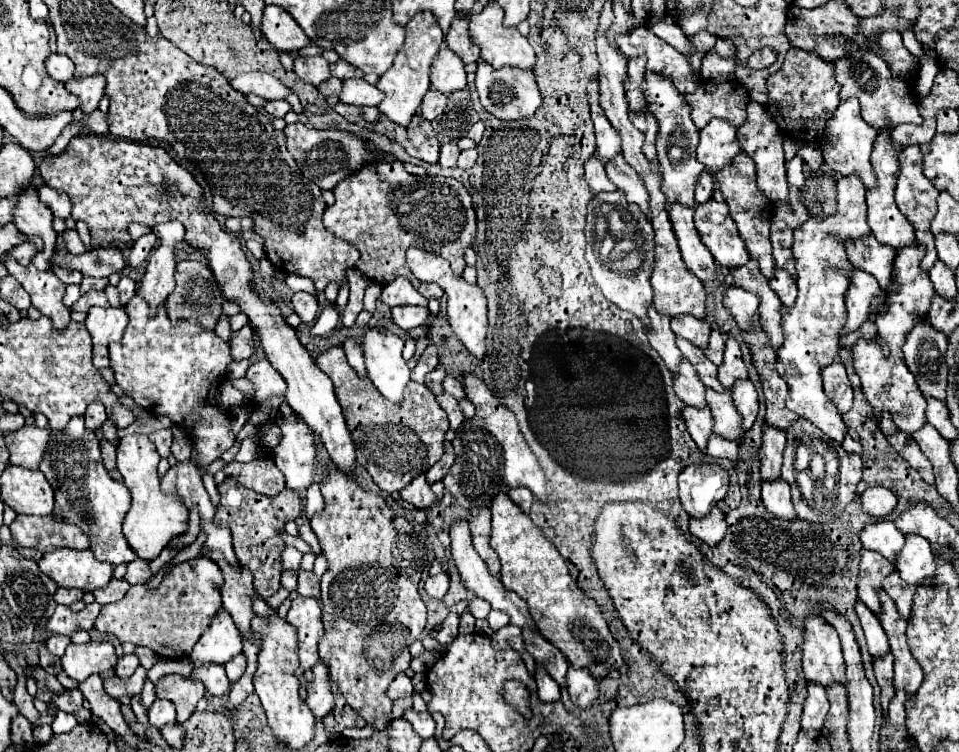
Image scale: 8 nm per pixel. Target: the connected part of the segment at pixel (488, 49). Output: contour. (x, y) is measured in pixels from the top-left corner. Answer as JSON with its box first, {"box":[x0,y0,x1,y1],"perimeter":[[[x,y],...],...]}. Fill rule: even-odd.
{"box":[469,3,537,69],"perimeter":[[[497,3],[485,5],[481,13],[471,17],[469,33],[475,39],[475,43],[481,47],[481,59],[489,63],[493,69],[501,69],[505,65],[519,67],[519,69],[533,69],[537,63],[537,53],[529,45],[527,37],[523,37],[515,27],[513,29],[503,27],[503,9]]]}

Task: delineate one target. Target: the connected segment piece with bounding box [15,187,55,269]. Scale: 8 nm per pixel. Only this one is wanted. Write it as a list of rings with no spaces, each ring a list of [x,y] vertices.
[[[29,187],[21,197],[17,197],[17,209],[15,209],[15,225],[25,235],[37,235],[43,239],[43,251],[37,251],[33,257],[33,265],[37,269],[51,269],[51,257],[55,253],[55,241],[53,241],[53,213],[45,205],[41,205],[37,193],[33,187]]]

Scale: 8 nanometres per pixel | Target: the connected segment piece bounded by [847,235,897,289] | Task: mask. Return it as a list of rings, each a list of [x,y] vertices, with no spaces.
[[[869,235],[869,241],[855,241],[853,245],[849,245],[847,253],[849,261],[857,269],[871,273],[879,281],[881,289],[889,287],[897,253],[895,249],[889,249],[889,245],[877,245],[877,241],[873,241],[873,235]]]

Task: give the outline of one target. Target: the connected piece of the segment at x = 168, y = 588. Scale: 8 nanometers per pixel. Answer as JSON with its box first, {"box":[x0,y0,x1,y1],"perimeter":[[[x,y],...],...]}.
{"box":[95,557,221,659],"perimeter":[[[197,557],[183,561],[163,577],[157,589],[133,585],[121,601],[101,607],[95,629],[115,635],[121,643],[131,641],[149,647],[163,659],[187,657],[197,639],[209,629],[209,621],[221,611],[221,581],[221,569],[211,559]]]}

